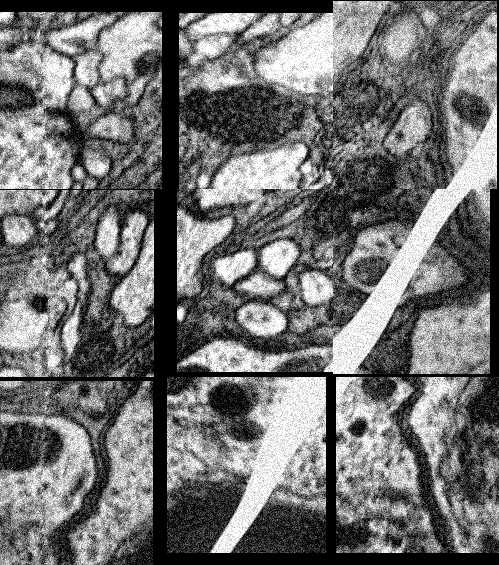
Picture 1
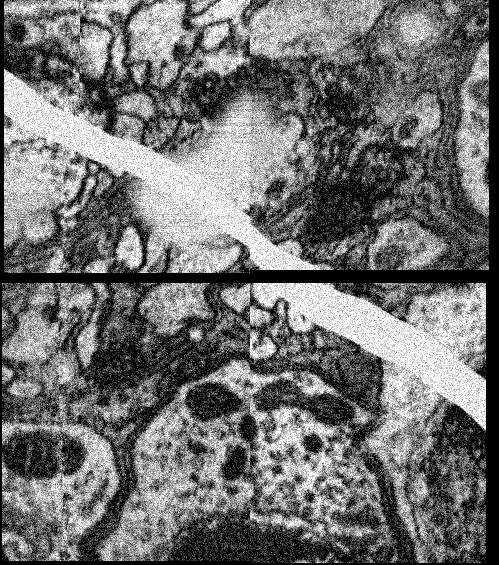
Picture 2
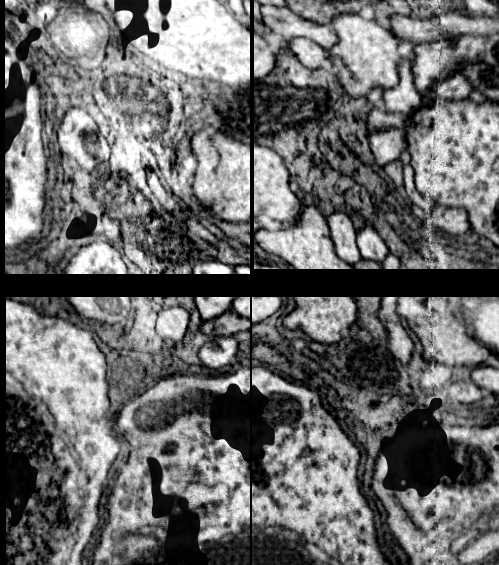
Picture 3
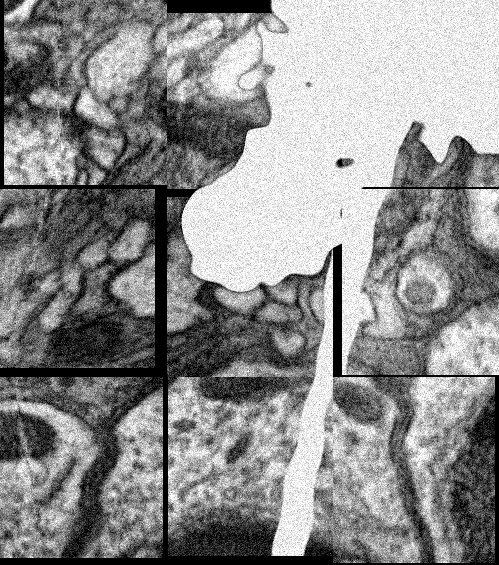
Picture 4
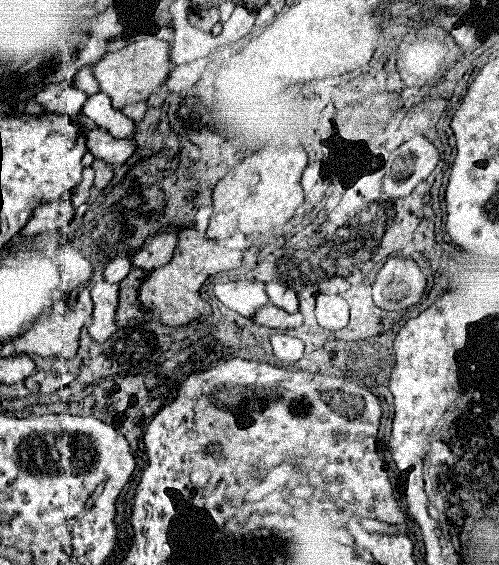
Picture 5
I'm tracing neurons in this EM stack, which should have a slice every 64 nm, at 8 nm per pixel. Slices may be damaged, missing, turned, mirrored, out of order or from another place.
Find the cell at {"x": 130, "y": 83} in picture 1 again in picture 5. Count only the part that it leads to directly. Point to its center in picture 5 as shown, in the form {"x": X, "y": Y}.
{"x": 131, "y": 74}

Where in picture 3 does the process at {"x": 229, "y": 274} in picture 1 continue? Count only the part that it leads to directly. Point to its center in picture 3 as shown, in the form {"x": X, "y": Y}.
{"x": 256, "y": 306}

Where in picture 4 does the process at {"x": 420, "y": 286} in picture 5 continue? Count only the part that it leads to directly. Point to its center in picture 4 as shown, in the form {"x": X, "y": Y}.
{"x": 424, "y": 285}

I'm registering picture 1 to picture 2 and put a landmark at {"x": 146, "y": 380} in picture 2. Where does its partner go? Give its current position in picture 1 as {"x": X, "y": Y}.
{"x": 118, "y": 370}

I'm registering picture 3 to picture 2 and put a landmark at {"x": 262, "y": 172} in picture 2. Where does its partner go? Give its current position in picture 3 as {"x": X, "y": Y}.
{"x": 232, "y": 184}

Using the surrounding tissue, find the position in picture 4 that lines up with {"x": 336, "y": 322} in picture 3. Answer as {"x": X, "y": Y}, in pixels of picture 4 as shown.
{"x": 135, "y": 298}

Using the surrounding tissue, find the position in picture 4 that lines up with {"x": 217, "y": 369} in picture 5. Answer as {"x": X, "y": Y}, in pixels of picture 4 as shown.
{"x": 216, "y": 375}

